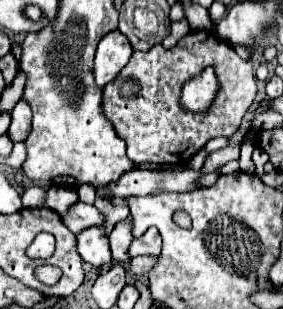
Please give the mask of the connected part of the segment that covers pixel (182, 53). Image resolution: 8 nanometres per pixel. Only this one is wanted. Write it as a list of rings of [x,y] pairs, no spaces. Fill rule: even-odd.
[[[198,30],[198,32],[190,32],[188,36],[184,36],[170,50],[166,50],[162,44],[152,46],[148,52],[134,50],[132,58],[120,70],[120,74],[104,86],[102,112],[114,124],[116,134],[126,142],[128,158],[132,162],[136,162],[136,164],[156,164],[156,166],[160,166],[160,164],[186,164],[198,150],[204,148],[204,144],[210,138],[216,138],[216,136],[230,138],[238,130],[240,120],[246,114],[246,110],[250,108],[254,96],[256,96],[256,78],[254,78],[252,60],[242,60],[230,44],[224,44],[222,40],[218,40],[214,30]],[[204,66],[214,66],[216,72],[218,72],[220,92],[216,96],[216,104],[212,104],[208,114],[182,112],[182,108],[178,106],[180,88],[196,72],[202,72]]]

